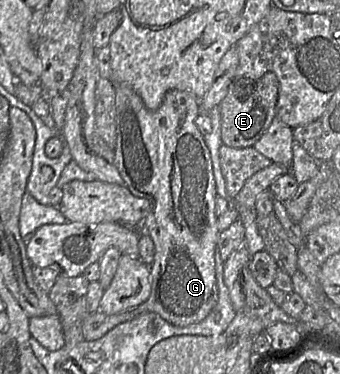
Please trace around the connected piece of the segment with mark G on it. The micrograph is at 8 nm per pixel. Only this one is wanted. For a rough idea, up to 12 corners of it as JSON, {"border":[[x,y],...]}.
{"border":[[115,86],[114,165],[150,202],[151,292],[89,313],[85,340],[144,313],[186,327],[218,299],[200,99],[156,110]]}

